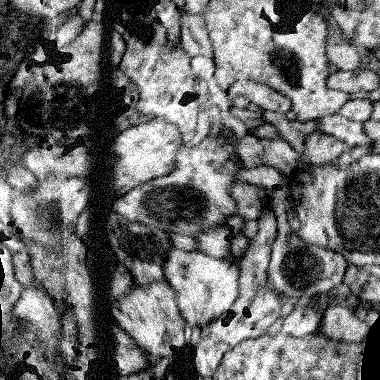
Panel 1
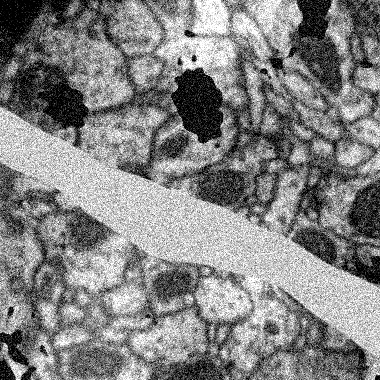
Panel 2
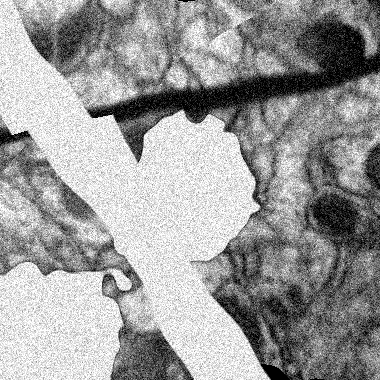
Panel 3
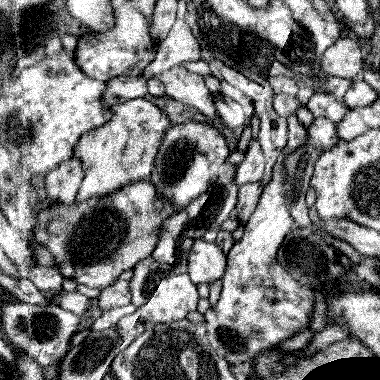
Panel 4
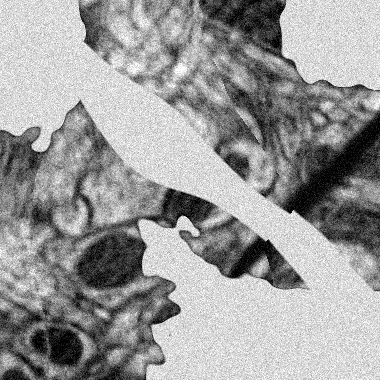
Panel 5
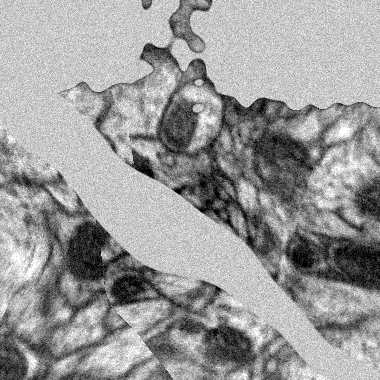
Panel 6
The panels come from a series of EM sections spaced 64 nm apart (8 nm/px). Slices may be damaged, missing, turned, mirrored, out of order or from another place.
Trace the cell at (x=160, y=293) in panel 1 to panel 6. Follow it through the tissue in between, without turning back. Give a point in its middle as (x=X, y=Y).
(x=133, y=344)

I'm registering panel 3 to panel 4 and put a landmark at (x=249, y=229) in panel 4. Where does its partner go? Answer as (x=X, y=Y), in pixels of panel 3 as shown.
(x=271, y=193)

